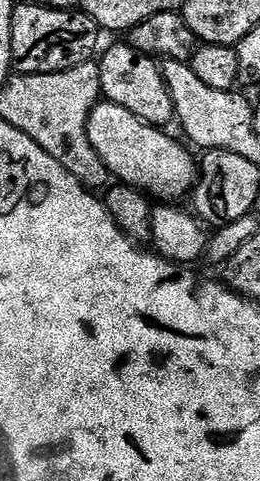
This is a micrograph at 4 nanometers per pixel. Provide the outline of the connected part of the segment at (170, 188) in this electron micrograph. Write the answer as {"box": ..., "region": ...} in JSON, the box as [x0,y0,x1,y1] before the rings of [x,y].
{"box":[88,99,198,203],"region":[[[107,99],[101,100],[92,108],[92,114],[88,120],[90,143],[94,143],[94,151],[98,151],[109,174],[117,182],[131,185],[149,198],[160,197],[156,199],[168,203],[173,199],[180,199],[176,197],[187,198],[193,192],[198,180],[198,161],[197,158],[192,158],[193,150],[187,144],[179,145],[170,134],[164,132],[168,131],[152,125],[149,121],[143,121],[138,115],[134,115],[134,111]]]}

